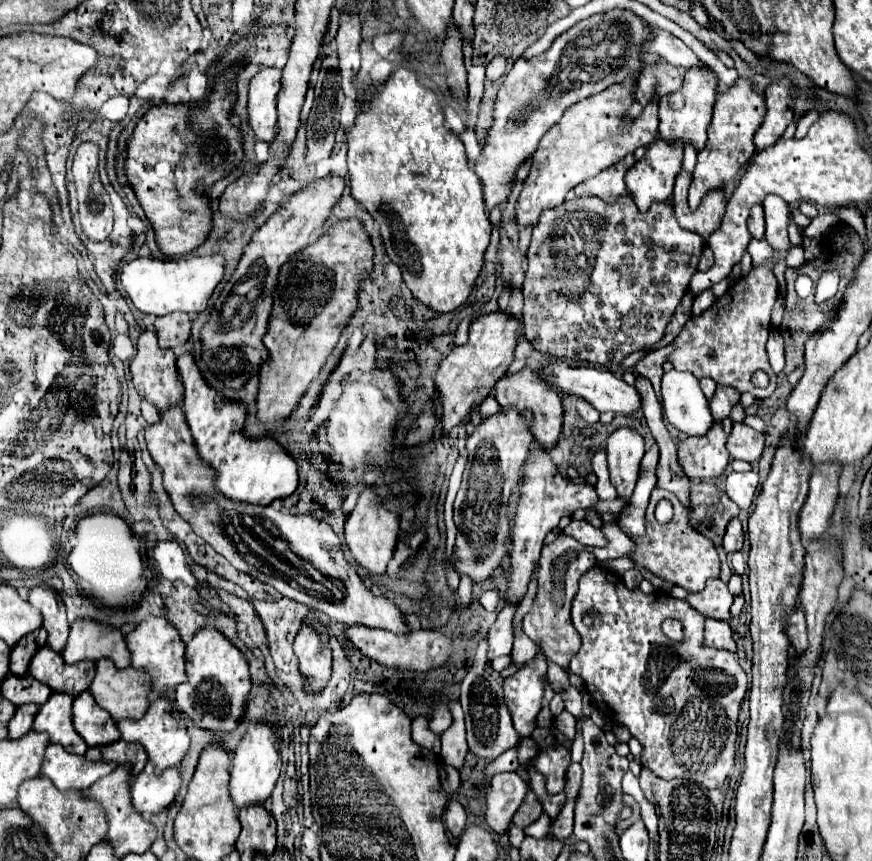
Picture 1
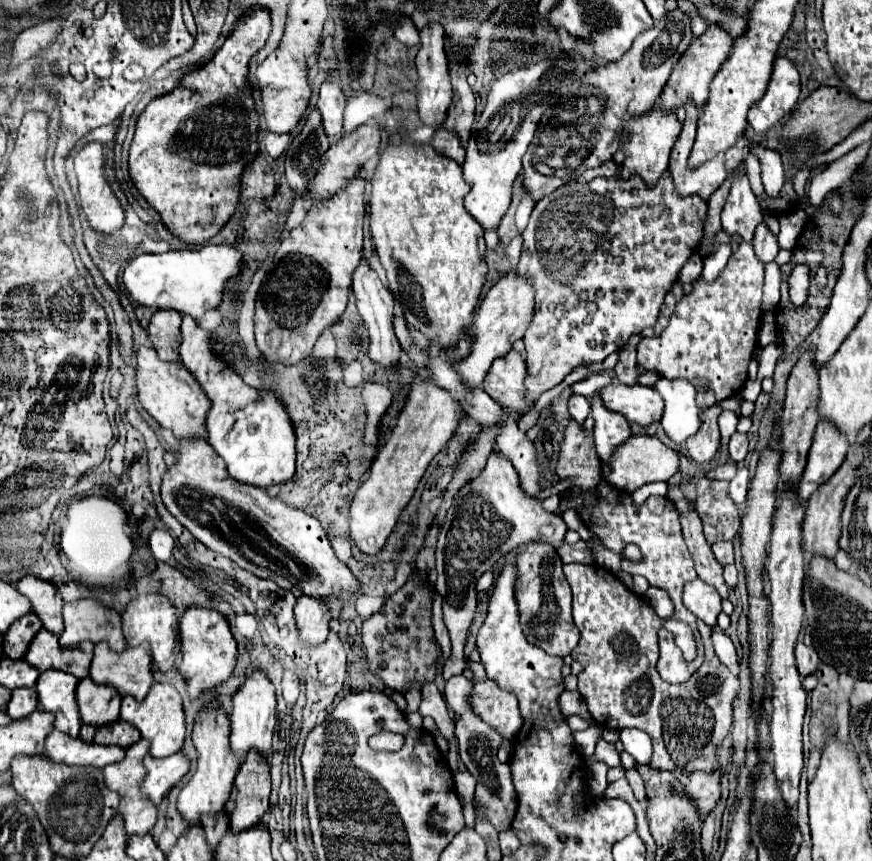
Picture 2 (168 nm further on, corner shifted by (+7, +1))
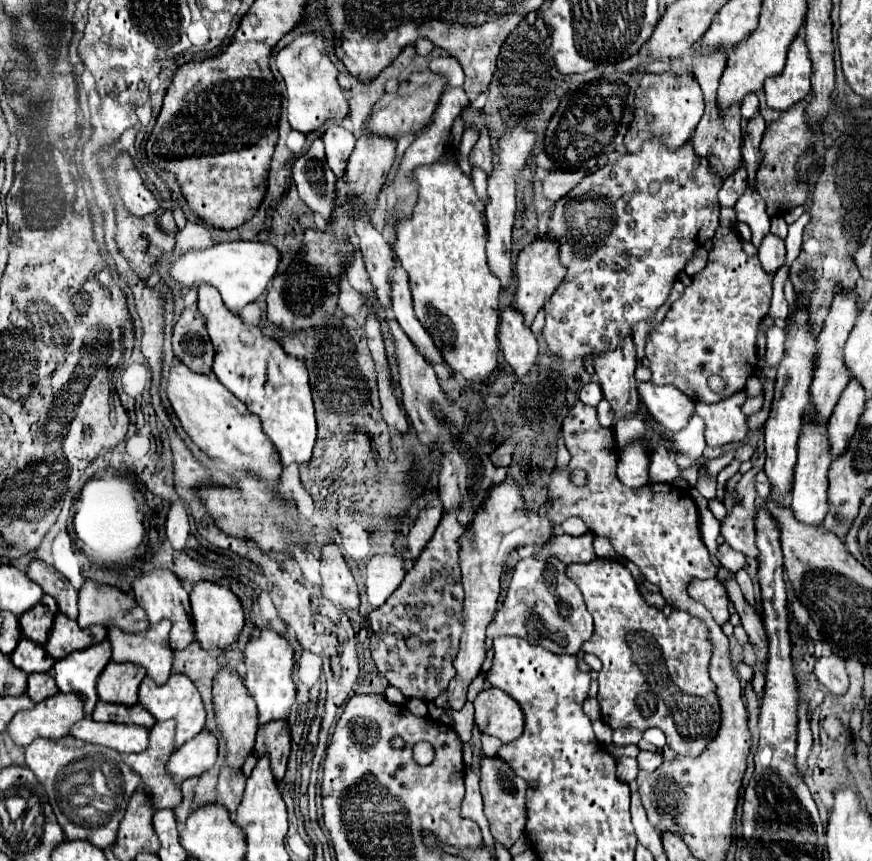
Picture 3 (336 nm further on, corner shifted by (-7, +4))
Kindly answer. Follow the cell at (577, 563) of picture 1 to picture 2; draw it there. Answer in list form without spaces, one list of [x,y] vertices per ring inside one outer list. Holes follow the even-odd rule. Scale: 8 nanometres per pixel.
[[[530,543],[522,553],[516,555],[516,583],[514,595],[518,603],[520,625],[526,639],[532,645],[538,645],[548,655],[566,657],[578,645],[580,631],[572,621],[572,593],[570,585],[562,573],[562,561],[554,547],[542,543]]]

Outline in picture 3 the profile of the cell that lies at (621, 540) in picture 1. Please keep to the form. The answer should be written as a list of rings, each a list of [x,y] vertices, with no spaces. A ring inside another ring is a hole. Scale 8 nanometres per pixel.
[[[568,518],[566,524],[562,524],[562,530],[564,534],[570,534],[570,536],[582,536],[588,532],[586,524],[580,518]]]

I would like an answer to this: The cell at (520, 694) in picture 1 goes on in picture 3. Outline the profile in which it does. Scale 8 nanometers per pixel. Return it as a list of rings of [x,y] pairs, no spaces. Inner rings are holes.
[[[484,688],[474,700],[474,708],[478,728],[506,744],[524,732],[524,712],[520,704],[500,688]]]

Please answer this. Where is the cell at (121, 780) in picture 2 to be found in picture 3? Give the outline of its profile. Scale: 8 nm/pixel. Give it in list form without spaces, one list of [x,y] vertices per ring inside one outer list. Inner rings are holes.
[[[168,720],[168,722],[158,722],[152,730],[150,730],[150,744],[144,752],[140,754],[128,754],[124,756],[124,764],[128,764],[140,778],[142,778],[142,784],[144,784],[144,792],[148,796],[148,802],[150,802],[150,808],[154,812],[158,810],[164,810],[164,808],[176,808],[180,802],[182,802],[182,792],[180,792],[180,786],[176,786],[168,772],[166,772],[166,762],[170,758],[170,752],[174,750],[174,726],[176,722],[174,720]]]

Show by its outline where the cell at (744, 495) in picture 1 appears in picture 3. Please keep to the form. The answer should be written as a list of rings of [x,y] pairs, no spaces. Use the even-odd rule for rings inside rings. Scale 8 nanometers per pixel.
[[[760,470],[758,476],[756,476],[756,494],[758,494],[762,500],[766,500],[768,494],[770,494],[770,482],[768,482],[768,478],[766,478],[766,474],[764,474],[762,470]]]

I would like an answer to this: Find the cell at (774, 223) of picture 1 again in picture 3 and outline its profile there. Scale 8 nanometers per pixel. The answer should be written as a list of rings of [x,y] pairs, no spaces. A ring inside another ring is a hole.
[[[768,234],[760,248],[758,248],[758,256],[760,256],[760,262],[762,262],[762,268],[766,272],[776,272],[784,260],[786,260],[786,248],[784,248],[784,240],[774,236],[774,234]]]

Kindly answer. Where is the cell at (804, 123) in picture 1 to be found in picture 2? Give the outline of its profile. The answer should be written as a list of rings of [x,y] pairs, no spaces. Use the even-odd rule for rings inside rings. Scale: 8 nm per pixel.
[[[748,143],[750,151],[758,157],[760,165],[762,165],[762,183],[764,183],[764,191],[772,197],[780,195],[782,183],[784,183],[784,163],[782,163],[782,155],[778,151],[766,149],[758,143]]]

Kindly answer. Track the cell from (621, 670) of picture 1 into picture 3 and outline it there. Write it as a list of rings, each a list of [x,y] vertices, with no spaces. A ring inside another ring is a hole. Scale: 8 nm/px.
[[[596,558],[588,564],[570,564],[568,576],[576,580],[584,594],[588,612],[594,618],[594,634],[582,646],[582,652],[594,654],[602,660],[602,670],[598,674],[598,702],[602,720],[612,730],[624,726],[646,730],[656,726],[666,734],[668,746],[678,756],[700,756],[706,744],[710,744],[720,730],[722,720],[716,684],[712,684],[712,678],[708,676],[708,626],[688,612],[674,610],[668,618],[662,614],[662,610],[650,606],[640,596],[630,570],[618,560]]]

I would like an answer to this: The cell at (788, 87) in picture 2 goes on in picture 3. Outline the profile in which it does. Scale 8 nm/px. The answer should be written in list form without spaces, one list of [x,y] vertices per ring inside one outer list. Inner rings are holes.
[[[800,32],[788,50],[784,72],[776,78],[768,78],[764,84],[768,108],[782,114],[790,106],[800,102],[810,92],[810,76],[812,76],[812,62],[804,42],[804,32]]]

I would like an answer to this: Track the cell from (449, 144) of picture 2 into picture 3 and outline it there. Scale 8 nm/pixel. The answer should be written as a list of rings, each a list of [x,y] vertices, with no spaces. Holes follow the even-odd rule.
[[[472,168],[472,180],[474,180],[474,186],[476,186],[476,194],[484,200],[484,202],[488,202],[488,196],[486,196],[486,178],[488,178],[488,174],[484,174],[484,170],[482,168]]]

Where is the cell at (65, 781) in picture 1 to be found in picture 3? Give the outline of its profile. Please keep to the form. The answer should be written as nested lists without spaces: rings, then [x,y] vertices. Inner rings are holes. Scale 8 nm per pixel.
[[[82,718],[70,728],[70,736],[82,742],[100,744],[112,748],[120,754],[144,752],[148,746],[148,730],[140,726],[112,724],[112,722],[94,722],[92,718]]]

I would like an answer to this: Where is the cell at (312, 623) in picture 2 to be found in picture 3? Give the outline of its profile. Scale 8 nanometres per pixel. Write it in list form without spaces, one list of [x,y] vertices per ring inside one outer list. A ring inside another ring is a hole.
[[[326,546],[322,550],[322,596],[344,610],[354,610],[360,604],[356,582],[344,564],[344,558],[336,546]]]

